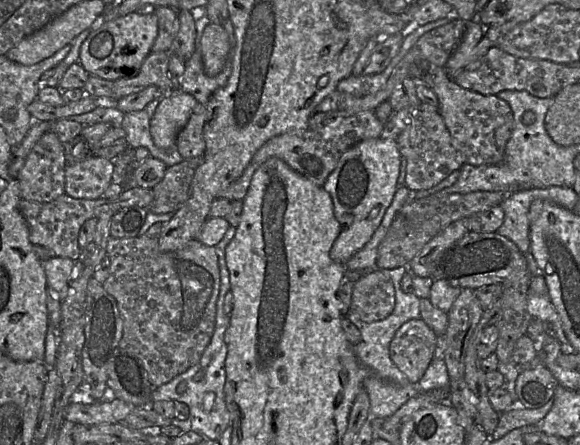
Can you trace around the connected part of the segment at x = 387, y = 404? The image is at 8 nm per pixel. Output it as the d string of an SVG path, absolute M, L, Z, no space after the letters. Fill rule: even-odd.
M406 267L395 269L381 269L383 274L393 282L395 290L395 308L390 316L384 320L366 323L356 313L349 312L347 318L357 327L361 333L361 341L354 346L355 354L360 363L366 367L371 374L364 382L363 388L367 391L370 399L369 417L388 418L401 408L409 399L416 396L420 391L409 379L397 368L390 358L389 347L399 328L412 319L419 319L420 299L414 293L405 293L401 288L403 276L407 273Z

